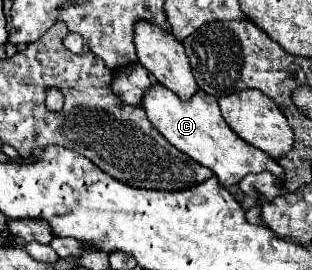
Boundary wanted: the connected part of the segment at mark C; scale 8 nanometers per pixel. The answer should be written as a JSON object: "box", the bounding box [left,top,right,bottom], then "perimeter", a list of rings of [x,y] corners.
{"box":[142,84,284,188],"perimeter":[[[156,84],[146,92],[142,106],[148,114],[148,120],[166,136],[166,140],[198,164],[210,168],[222,186],[228,188],[232,184],[238,184],[246,174],[258,174],[264,170],[272,172],[280,184],[284,182],[284,170],[280,168],[280,164],[268,158],[266,152],[244,144],[244,140],[240,140],[240,136],[236,136],[236,132],[232,132],[228,124],[224,124],[216,98],[208,96],[206,92],[198,90],[190,102],[182,102],[174,92],[170,92],[162,84]]]}

